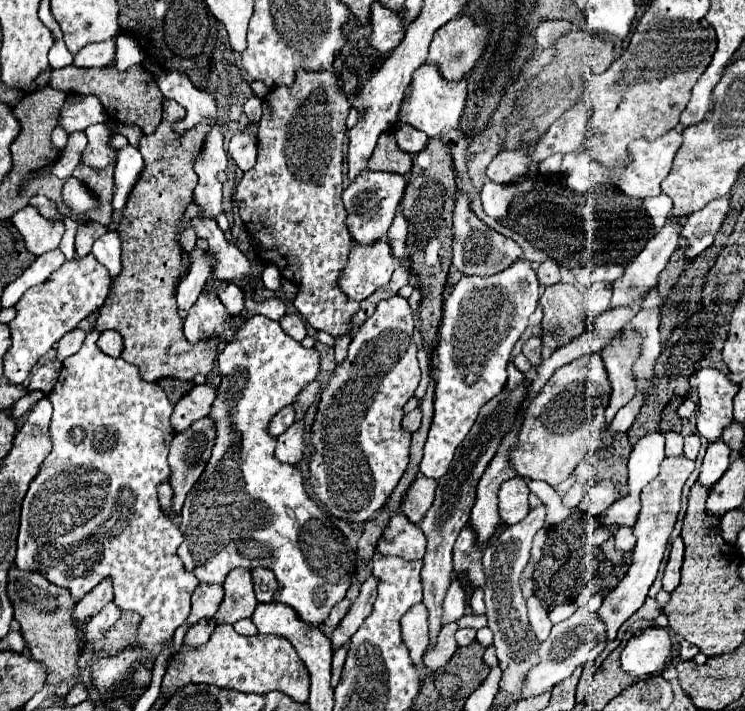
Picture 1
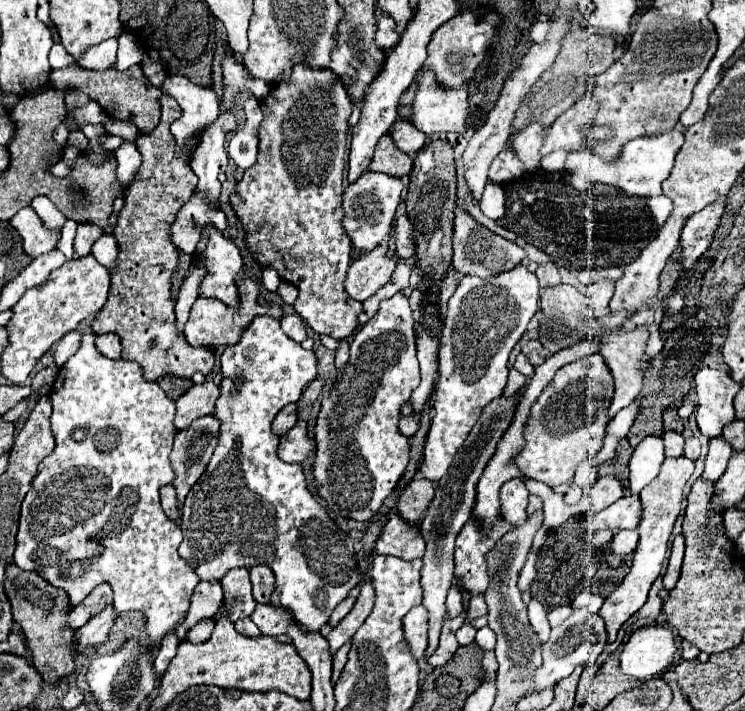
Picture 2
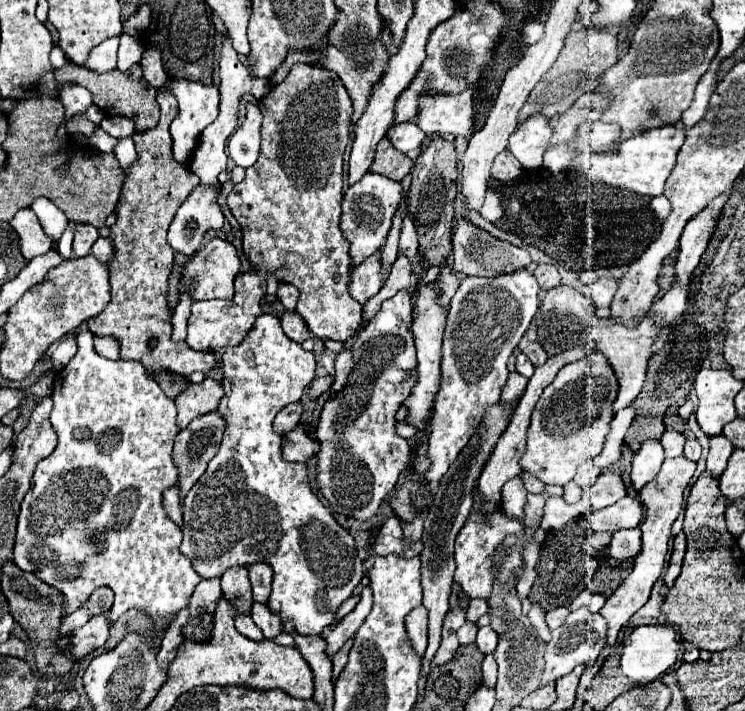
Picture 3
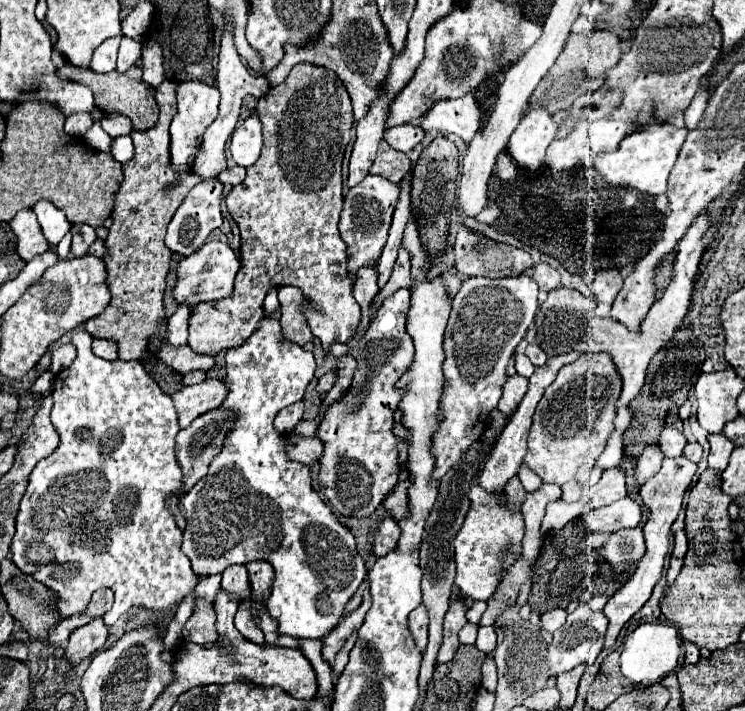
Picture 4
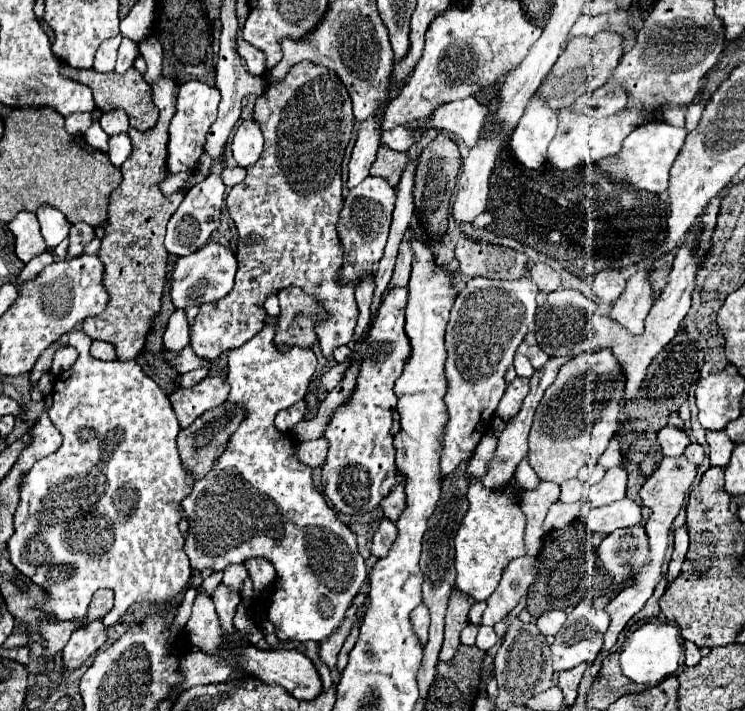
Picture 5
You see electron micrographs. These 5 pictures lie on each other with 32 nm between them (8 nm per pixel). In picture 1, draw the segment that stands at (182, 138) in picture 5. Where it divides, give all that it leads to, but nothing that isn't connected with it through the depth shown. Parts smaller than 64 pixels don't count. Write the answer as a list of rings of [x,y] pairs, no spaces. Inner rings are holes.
[[[160,72],[158,88],[166,98],[176,100],[182,108],[186,108],[186,116],[174,124],[174,132],[178,136],[186,134],[190,128],[200,124],[202,120],[214,122],[218,116],[218,106],[214,94],[202,88],[196,88],[184,74],[180,72]]]

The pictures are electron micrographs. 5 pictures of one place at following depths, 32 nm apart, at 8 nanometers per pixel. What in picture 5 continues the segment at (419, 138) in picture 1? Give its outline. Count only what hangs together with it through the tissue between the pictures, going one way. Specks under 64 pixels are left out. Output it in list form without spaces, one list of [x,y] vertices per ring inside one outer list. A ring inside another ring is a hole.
[[[398,126],[398,128],[388,130],[386,134],[382,134],[380,142],[382,142],[384,146],[396,150],[396,152],[406,152],[406,150],[408,150],[408,148],[410,148],[410,146],[412,146],[420,136],[422,136],[420,132],[412,134],[406,126]]]

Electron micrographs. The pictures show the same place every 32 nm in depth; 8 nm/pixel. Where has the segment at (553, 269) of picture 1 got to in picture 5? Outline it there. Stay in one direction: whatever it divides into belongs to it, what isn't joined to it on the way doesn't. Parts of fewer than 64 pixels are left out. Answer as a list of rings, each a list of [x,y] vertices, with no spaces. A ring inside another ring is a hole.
[[[534,264],[534,268],[530,270],[530,280],[538,286],[540,292],[546,294],[560,288],[560,274],[552,270],[548,264]]]

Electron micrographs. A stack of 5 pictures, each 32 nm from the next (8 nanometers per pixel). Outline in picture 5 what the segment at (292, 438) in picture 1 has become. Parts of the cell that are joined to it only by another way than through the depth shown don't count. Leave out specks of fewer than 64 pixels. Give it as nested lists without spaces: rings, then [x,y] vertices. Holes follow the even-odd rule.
[[[310,440],[310,442],[296,442],[296,454],[298,458],[312,466],[312,468],[322,468],[326,464],[326,452],[328,452],[328,440]]]

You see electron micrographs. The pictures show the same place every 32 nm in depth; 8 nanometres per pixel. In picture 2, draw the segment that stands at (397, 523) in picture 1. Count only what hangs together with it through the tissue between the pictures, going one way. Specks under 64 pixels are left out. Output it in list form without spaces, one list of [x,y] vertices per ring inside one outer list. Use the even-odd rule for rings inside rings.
[[[392,512],[376,540],[374,552],[384,556],[386,554],[400,556],[404,560],[414,560],[422,558],[424,540],[420,538],[418,530],[414,530],[410,524],[406,524],[404,518],[398,518],[398,514]]]

